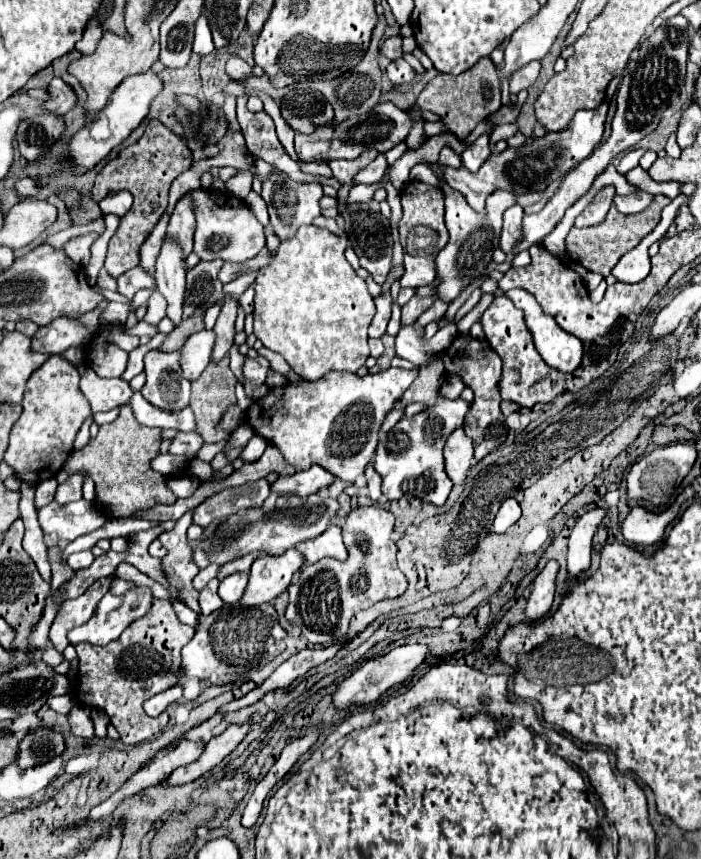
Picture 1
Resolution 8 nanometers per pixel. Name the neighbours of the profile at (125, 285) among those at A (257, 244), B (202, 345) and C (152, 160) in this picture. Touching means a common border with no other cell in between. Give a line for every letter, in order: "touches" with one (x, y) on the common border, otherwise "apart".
A: apart
B: apart
C: touches (126, 271)

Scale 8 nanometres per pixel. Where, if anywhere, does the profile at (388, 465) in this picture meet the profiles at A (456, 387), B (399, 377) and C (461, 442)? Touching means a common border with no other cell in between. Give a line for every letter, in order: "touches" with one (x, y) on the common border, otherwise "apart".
A: touches (447, 398)
B: touches (375, 448)
C: touches (443, 456)

